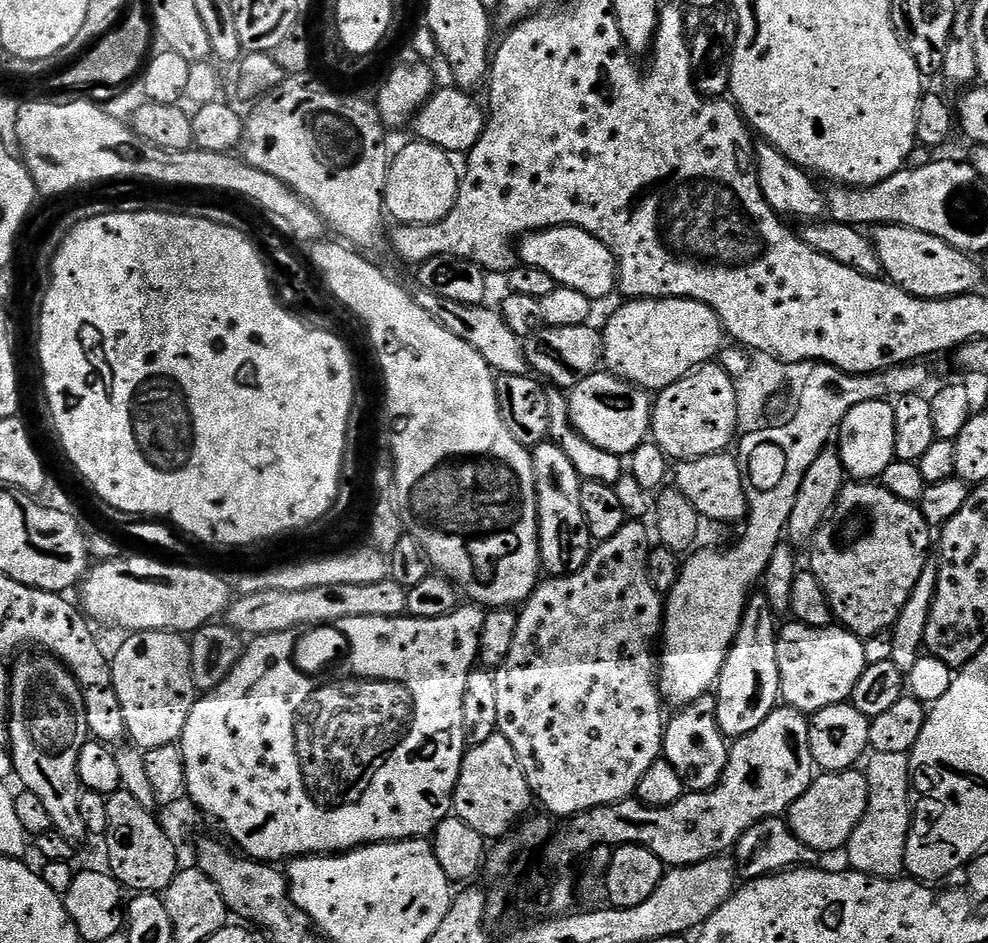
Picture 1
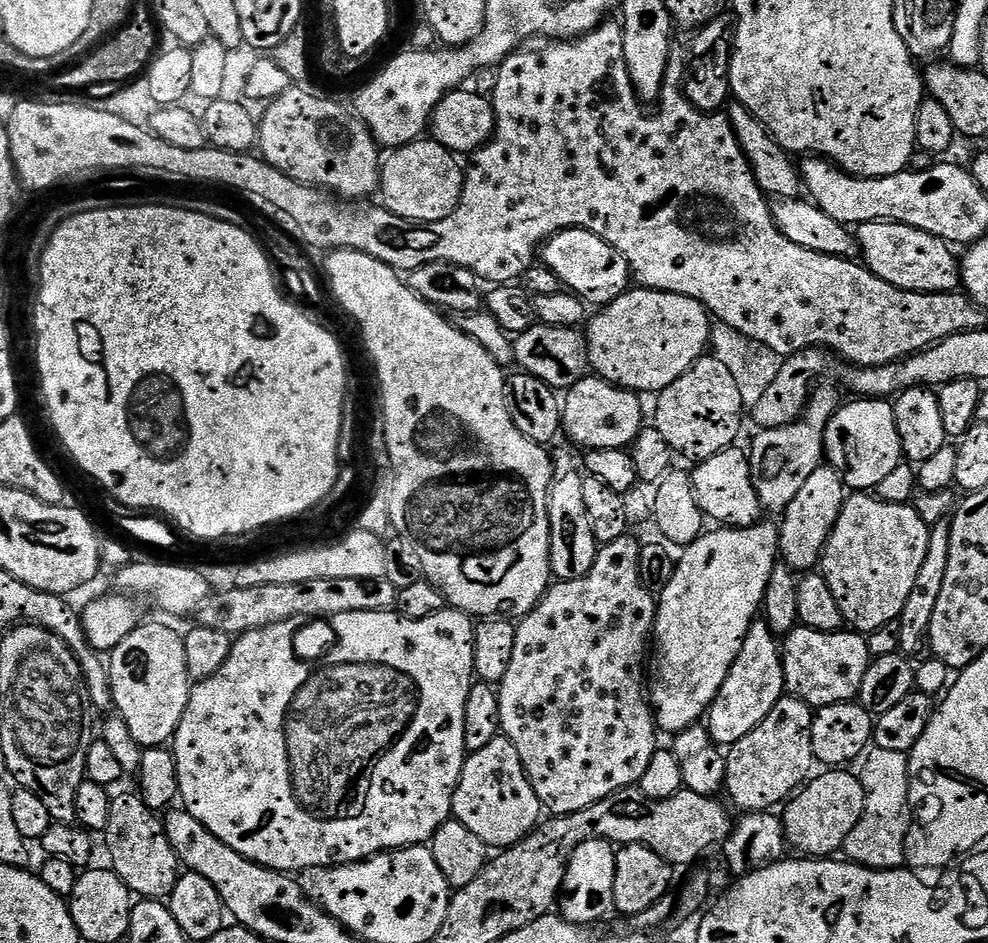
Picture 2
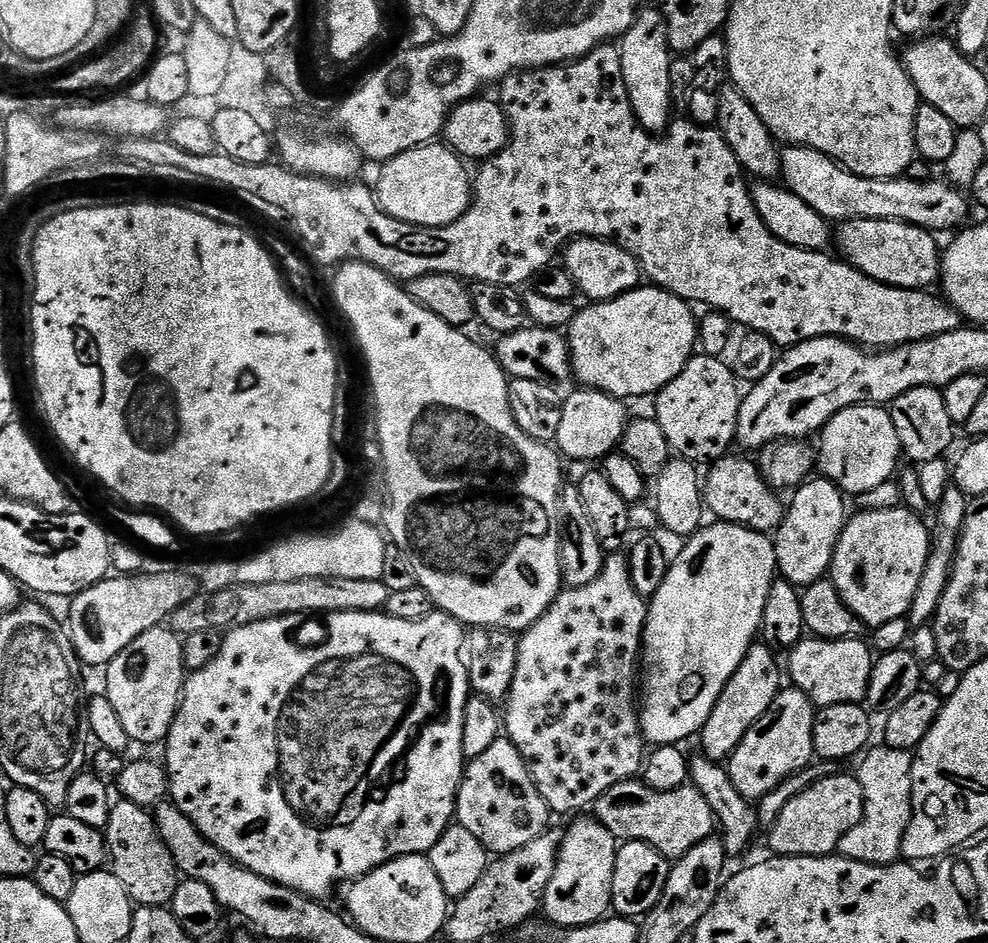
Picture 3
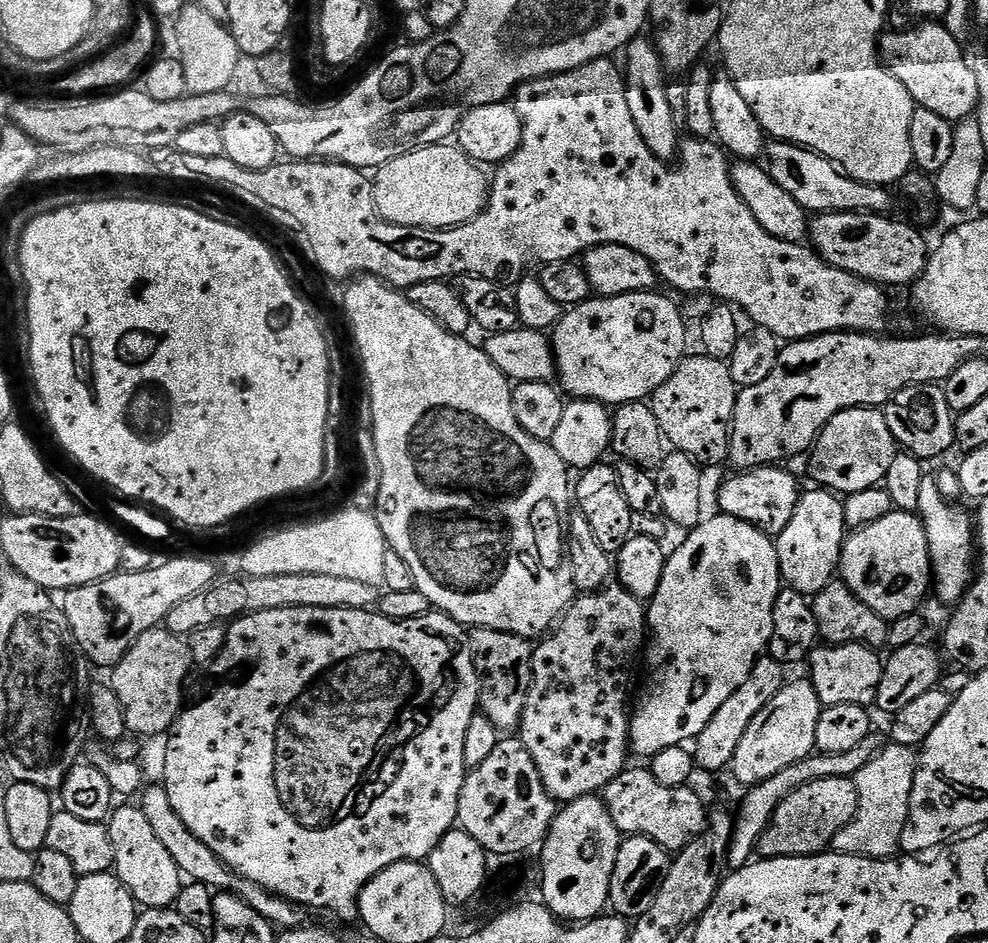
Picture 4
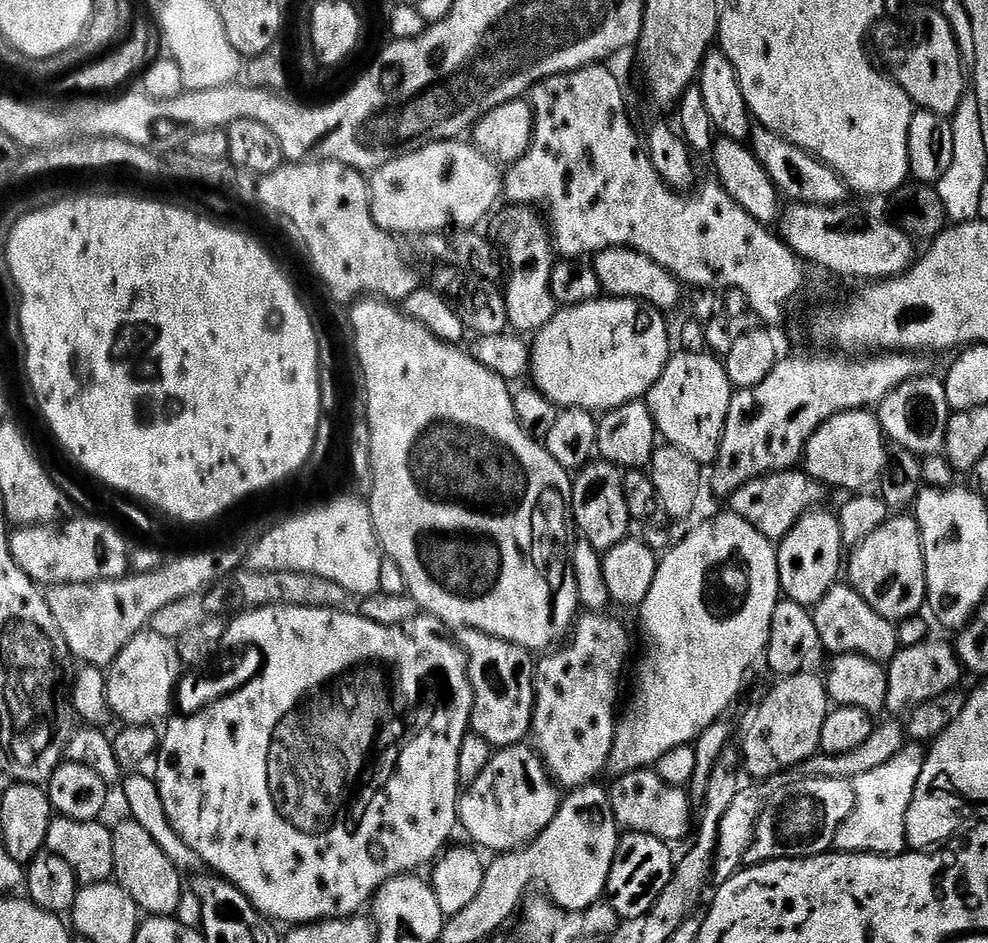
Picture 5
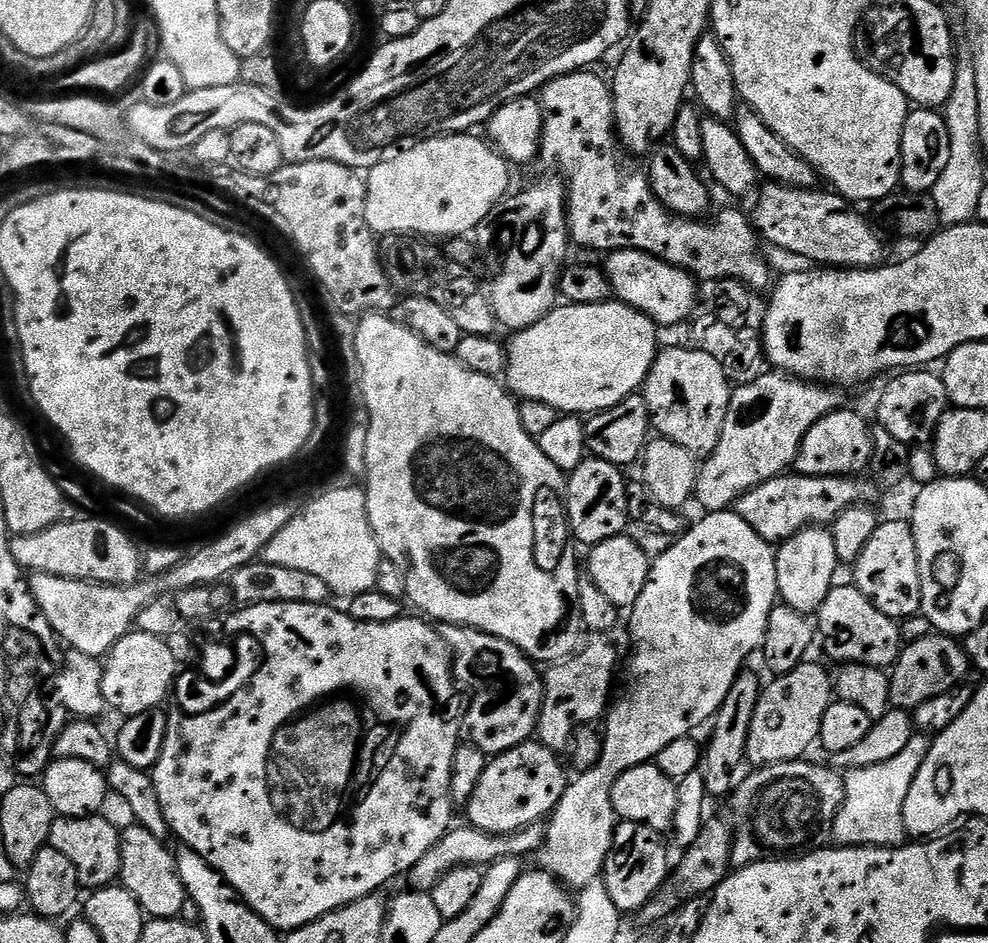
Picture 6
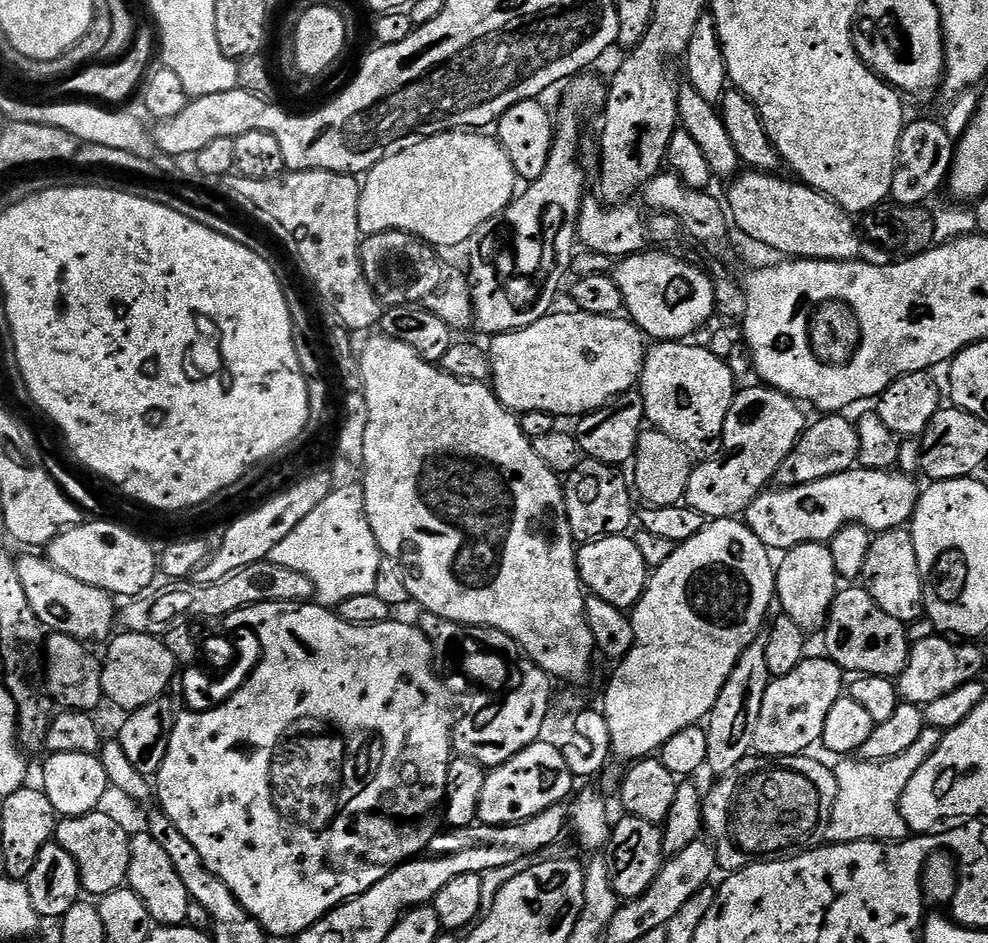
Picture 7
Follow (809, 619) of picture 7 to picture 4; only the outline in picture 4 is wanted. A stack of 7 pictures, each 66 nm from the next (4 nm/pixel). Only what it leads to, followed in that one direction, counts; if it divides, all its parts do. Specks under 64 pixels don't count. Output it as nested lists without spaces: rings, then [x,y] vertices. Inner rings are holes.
[[[831,490],[815,491],[801,495],[786,530],[774,540],[781,581],[809,598],[815,597],[837,575],[846,539],[844,500]]]

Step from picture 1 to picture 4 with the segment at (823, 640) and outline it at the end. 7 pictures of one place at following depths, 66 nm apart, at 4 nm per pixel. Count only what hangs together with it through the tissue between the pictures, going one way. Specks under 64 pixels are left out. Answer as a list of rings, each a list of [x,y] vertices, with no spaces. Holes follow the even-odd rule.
[[[830,644],[813,648],[806,661],[807,679],[812,681],[824,708],[830,706],[875,705],[878,686],[882,682],[884,660],[881,653],[867,644]]]

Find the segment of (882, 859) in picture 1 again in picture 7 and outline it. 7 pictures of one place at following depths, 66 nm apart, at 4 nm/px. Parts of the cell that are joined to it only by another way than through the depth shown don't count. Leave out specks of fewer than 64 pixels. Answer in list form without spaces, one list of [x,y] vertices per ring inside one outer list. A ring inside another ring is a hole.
[[[925,726],[920,737],[914,741],[914,746],[910,746],[910,750],[898,754],[898,758],[890,758],[889,760],[841,759],[837,763],[840,765],[835,765],[834,768],[838,782],[838,794],[828,819],[828,825],[823,830],[823,839],[826,838],[825,841],[828,844],[849,844],[859,840],[899,842],[905,839],[909,835],[909,830],[900,813],[900,799],[906,786],[910,786],[910,778],[914,778],[914,774],[918,774],[922,762],[926,762],[926,758],[930,758],[930,754],[934,754],[934,750],[938,750],[941,735],[941,729]]]

